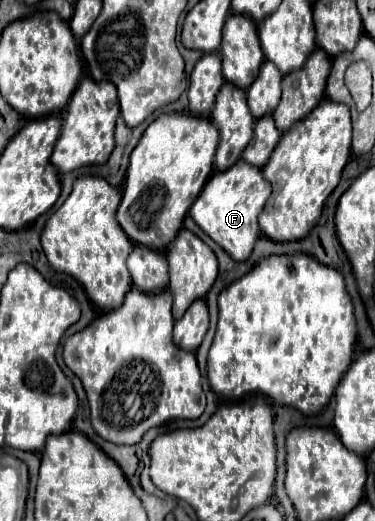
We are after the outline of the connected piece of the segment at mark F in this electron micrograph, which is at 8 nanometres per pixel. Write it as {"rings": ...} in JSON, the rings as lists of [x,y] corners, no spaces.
{"rings":[[[242,159],[224,173],[214,173],[200,199],[190,209],[190,217],[194,223],[216,243],[220,245],[234,261],[246,261],[254,249],[254,243],[260,237],[258,215],[270,197],[270,183],[262,177],[262,169],[250,167]]]}

